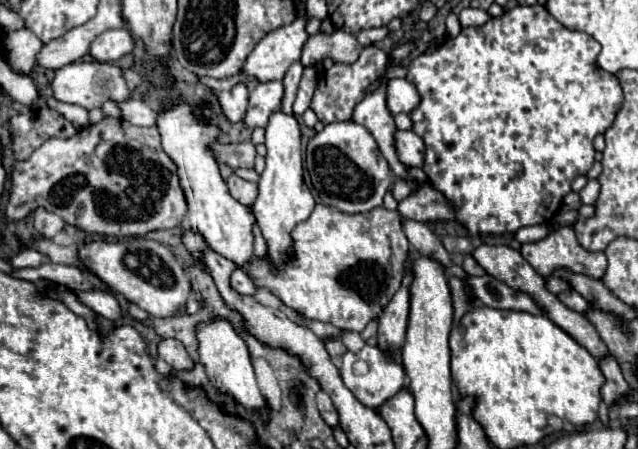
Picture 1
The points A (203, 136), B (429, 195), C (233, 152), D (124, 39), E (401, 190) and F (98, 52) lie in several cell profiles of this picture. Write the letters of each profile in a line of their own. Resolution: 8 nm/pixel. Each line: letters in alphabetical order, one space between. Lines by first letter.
A
B
C
D F
E

